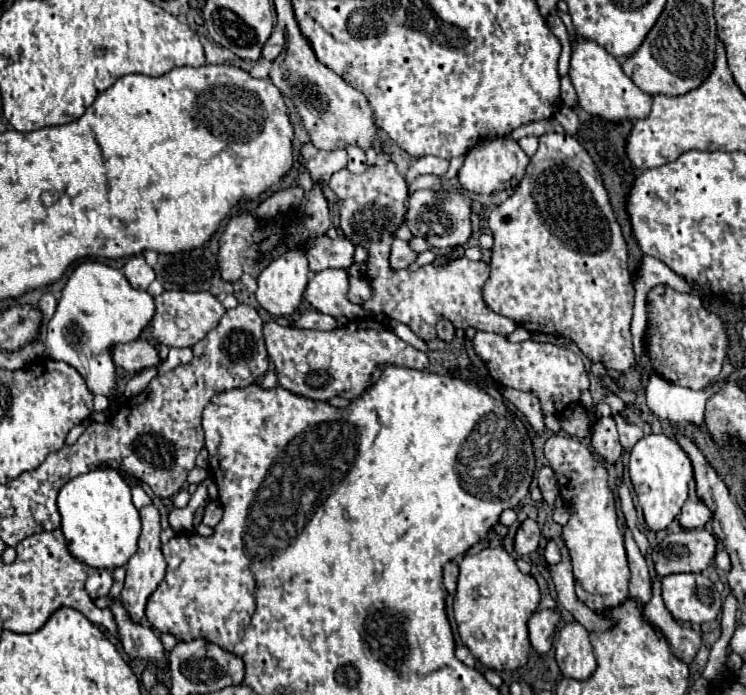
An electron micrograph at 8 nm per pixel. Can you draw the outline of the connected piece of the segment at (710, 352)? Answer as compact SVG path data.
M653 287L647 299L651 305L647 307L649 329L645 345L655 373L679 387L705 389L709 381L719 375L725 361L727 337L721 319L705 311L699 297L677 293L669 287Z

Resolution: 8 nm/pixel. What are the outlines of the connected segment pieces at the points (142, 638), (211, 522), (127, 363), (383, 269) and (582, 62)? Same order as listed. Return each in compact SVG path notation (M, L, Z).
M109 597L109 609L115 615L117 629L119 629L119 641L125 653L129 657L141 657L141 659L153 661L157 667L163 667L165 649L163 649L161 639L153 633L153 629L149 625L133 621L117 597Z
M211 501L211 503L205 507L203 523L205 523L205 525L209 525L209 527L215 527L215 525L221 521L221 515L223 515L221 503L219 503L219 501Z
M135 339L131 343L117 343L111 349L111 359L119 369L129 373L137 373L141 369L153 367L159 363L157 349L145 339Z
M387 161L383 165L371 165L361 175L341 169L331 175L329 187L339 197L341 233L355 247L365 247L369 251L365 265L373 295L361 305L369 317L375 317L379 313L389 315L391 319L405 323L423 341L435 339L435 325L441 317L449 319L459 329L467 329L471 325L477 331L489 331L497 335L511 335L517 329L515 321L491 311L483 303L481 287L489 277L489 267L483 261L475 263L467 257L447 261L443 265L443 277L437 277L437 269L433 264L419 267L417 271L391 267L391 243L395 239L397 229L405 223L409 199L407 181L401 173L397 173L397 165L393 161Z
M577 37L575 47L573 47L569 75L575 85L579 105L593 117L601 117L611 123L623 123L623 121L647 119L651 113L653 97L649 93L641 91L619 67L619 61L593 41L585 41L585 39Z

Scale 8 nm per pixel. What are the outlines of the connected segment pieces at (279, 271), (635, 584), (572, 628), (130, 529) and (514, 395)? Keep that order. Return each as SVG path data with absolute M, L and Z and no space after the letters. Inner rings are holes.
M285 251L273 259L257 277L257 303L273 317L287 317L299 307L307 281L309 267L305 253Z
M631 531L625 533L625 551L627 551L629 567L631 567L629 593L631 593L631 597L635 597L637 601L641 601L645 605L651 597L651 575L649 575L645 557L639 553L639 547L635 545L635 541L631 537Z
M577 621L565 623L555 635L557 665L565 677L587 679L595 671L593 647L587 629Z
M101 467L71 479L59 491L57 507L61 513L61 531L67 539L67 547L73 557L85 565L97 569L123 567L137 551L141 519L131 501L131 489L117 469Z
M503 391L503 397L509 399L529 419L537 433L543 431L543 411L539 407L539 399L535 399L531 391Z

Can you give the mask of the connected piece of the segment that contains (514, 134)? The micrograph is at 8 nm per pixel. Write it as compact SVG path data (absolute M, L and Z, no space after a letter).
M543 119L543 121L537 121L537 123L523 125L523 127L515 129L515 131L511 131L507 137L519 141L521 137L527 137L527 135L537 135L537 137L541 137L541 135L551 133L551 131L557 131L557 133L565 133L565 135L567 135L567 131L561 127L561 123L559 123L557 119Z

